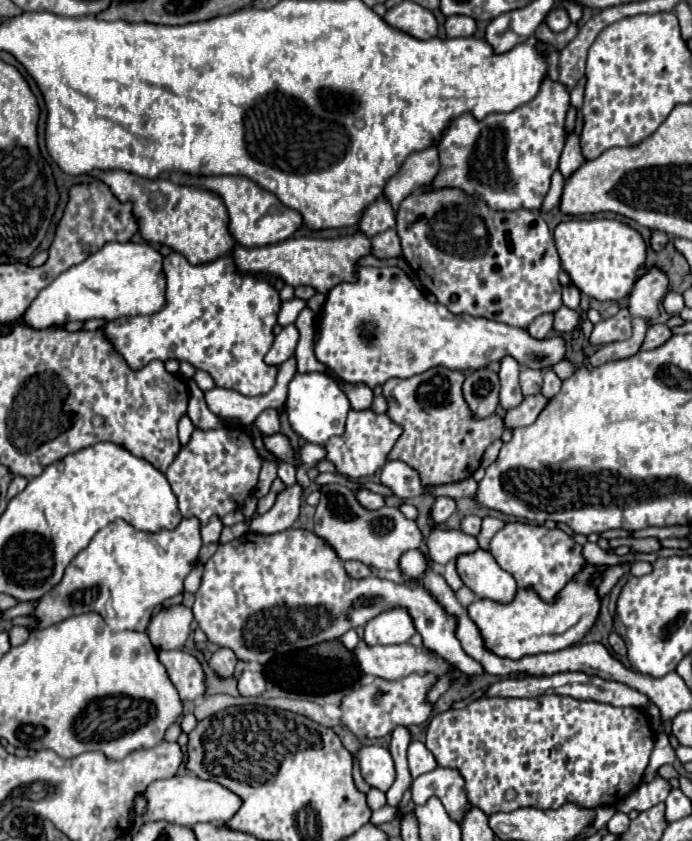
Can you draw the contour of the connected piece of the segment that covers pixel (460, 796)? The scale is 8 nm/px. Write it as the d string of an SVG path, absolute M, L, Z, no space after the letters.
M436 767L434 771L414 779L412 801L416 805L424 805L430 797L438 797L448 815L458 823L460 819L464 819L464 811L468 811L470 807L464 791L464 777L456 769Z

